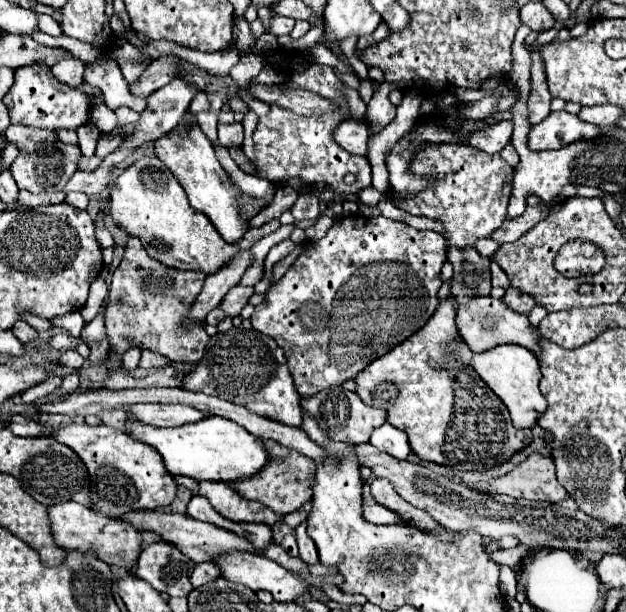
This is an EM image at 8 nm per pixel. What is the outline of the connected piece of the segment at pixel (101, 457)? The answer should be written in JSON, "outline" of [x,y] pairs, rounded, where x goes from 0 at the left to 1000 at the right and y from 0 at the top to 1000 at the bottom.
{"outline":[[[139,691],[91,694],[85,698],[81,714],[113,730],[136,757],[145,783],[145,832],[152,838],[168,842],[174,848],[193,848],[209,832],[248,835],[276,822],[283,789],[273,776],[264,773],[260,750],[244,730],[222,724],[168,691],[158,691],[152,698]]]}

